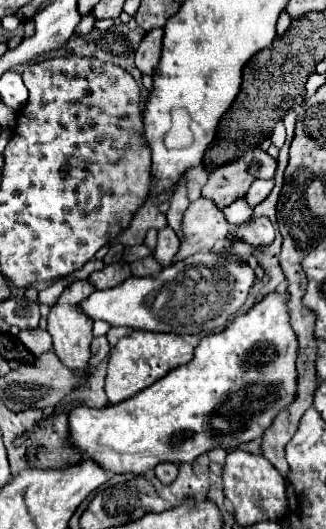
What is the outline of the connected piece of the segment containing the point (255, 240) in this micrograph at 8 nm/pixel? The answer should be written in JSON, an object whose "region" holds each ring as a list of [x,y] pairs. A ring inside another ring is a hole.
{"region":[[[259,216],[245,226],[237,226],[233,236],[249,248],[265,248],[275,240],[275,228],[267,216]]]}

